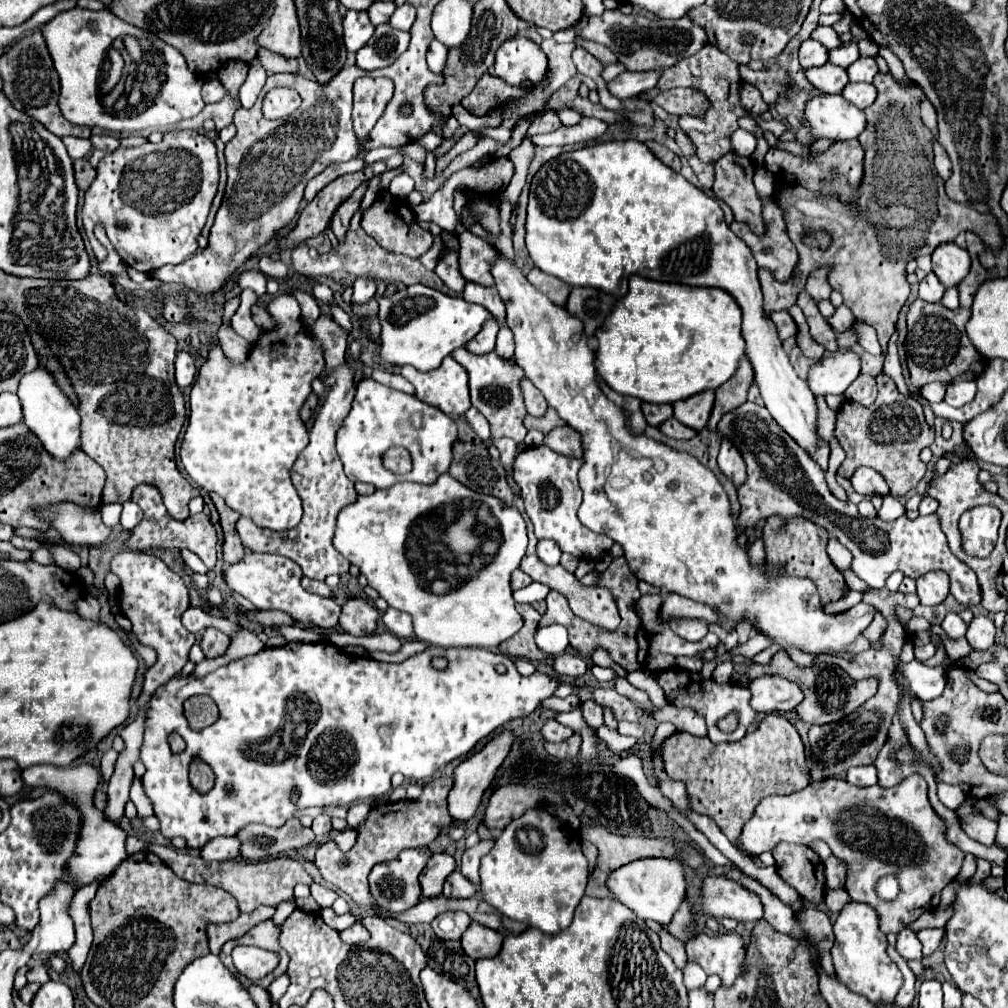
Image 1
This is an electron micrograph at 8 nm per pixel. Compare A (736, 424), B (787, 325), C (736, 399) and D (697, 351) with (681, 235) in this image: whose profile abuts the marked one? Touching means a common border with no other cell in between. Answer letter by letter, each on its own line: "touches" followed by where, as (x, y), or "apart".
A: touches (785, 431)
B: touches (776, 329)
C: touches (752, 367)
D: touches (696, 286)

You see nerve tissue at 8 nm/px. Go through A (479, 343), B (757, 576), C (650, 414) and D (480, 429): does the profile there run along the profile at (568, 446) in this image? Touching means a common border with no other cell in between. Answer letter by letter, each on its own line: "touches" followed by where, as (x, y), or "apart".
A: apart
B: touches (580, 437)
C: apart
D: apart

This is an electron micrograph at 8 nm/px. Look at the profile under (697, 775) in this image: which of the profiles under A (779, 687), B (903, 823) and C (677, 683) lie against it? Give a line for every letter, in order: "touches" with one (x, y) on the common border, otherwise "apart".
A: touches (776, 711)
B: touches (761, 800)
C: touches (724, 741)

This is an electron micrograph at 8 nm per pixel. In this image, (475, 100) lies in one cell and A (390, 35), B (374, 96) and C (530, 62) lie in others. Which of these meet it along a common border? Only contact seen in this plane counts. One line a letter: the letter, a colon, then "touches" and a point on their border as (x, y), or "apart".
A: apart
B: apart
C: touches (504, 80)

